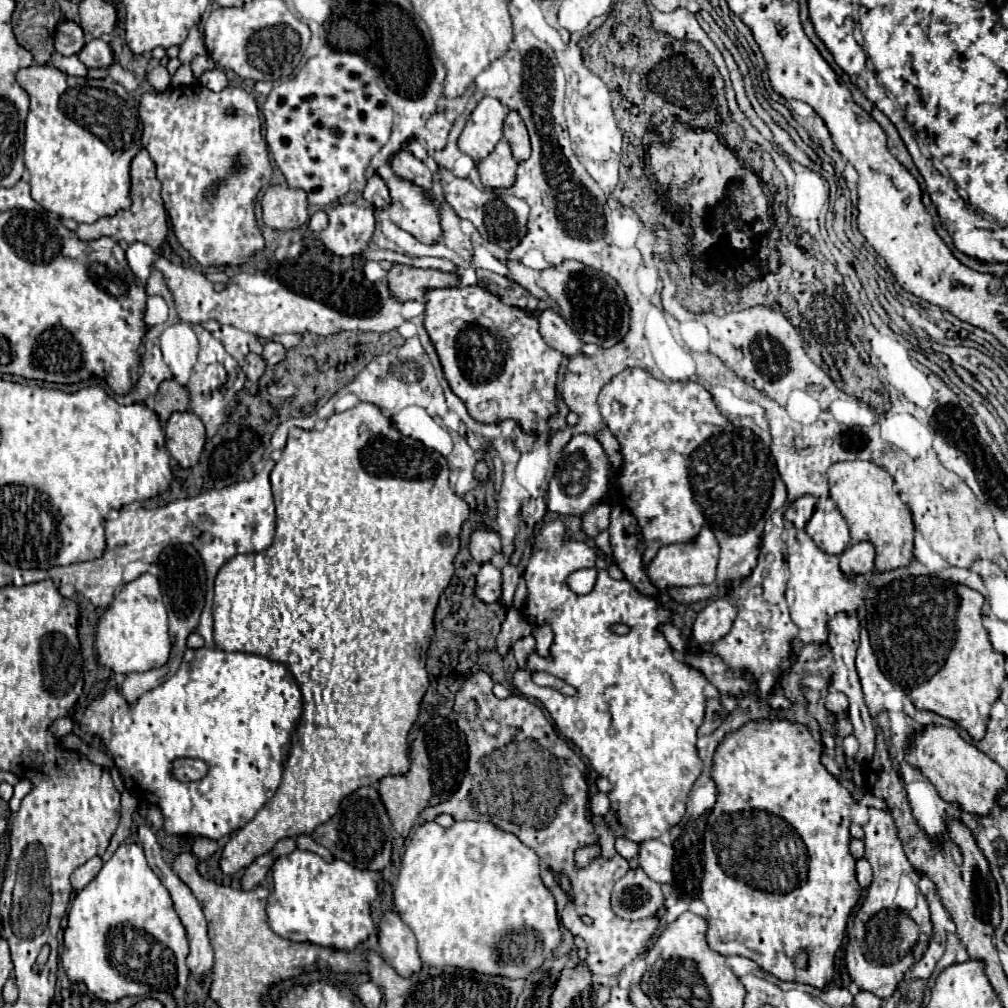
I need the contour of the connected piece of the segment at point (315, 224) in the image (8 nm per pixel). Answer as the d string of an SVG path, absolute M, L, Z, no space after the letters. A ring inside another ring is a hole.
M324 212L312 214L312 218L310 218L310 222L308 222L308 228L310 228L312 232L320 232L320 230L324 230L326 226L328 226L328 220L326 220L326 214L324 214Z

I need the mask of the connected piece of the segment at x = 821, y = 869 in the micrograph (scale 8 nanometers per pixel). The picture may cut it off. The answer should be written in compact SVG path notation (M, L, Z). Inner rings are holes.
M752 720L742 728L726 734L722 744L716 748L712 780L716 782L716 804L710 810L708 826L704 830L704 878L702 878L702 902L708 906L708 944L718 954L744 956L762 966L764 972L780 978L824 988L834 974L834 954L842 944L850 910L856 906L862 888L856 882L854 856L850 854L850 810L854 806L852 794L822 766L822 744L816 742L810 730L802 724L788 720Z

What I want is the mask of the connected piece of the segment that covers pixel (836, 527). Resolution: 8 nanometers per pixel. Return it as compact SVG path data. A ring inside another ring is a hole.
M816 510L806 524L806 534L816 542L820 550L828 554L842 554L850 546L848 526L838 510Z

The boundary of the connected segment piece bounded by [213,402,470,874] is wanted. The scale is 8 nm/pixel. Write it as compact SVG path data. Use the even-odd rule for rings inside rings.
M358 404L352 410L344 410L332 414L326 422L324 430L302 430L292 428L288 434L286 448L282 450L282 458L270 472L274 502L276 502L276 536L270 548L260 554L244 554L234 556L230 562L222 566L214 583L213 630L214 642L224 652L250 652L258 656L266 656L270 660L282 662L296 678L302 692L303 710L297 728L297 741L290 747L290 756L282 774L282 784L276 794L266 802L268 812L264 808L238 832L232 834L230 842L222 850L220 868L224 874L234 874L248 864L252 864L260 854L266 854L280 838L296 838L300 834L312 834L318 824L330 820L342 798L352 794L360 786L374 786L380 778L388 774L406 774L408 760L408 732L418 718L422 696L428 688L428 672L426 672L426 652L428 644L434 636L434 610L438 606L442 590L450 584L454 576L454 558L460 548L460 528L470 516L470 506L450 488L448 482L448 464L442 454L426 448L422 442L402 436L390 416L386 416L374 404Z

